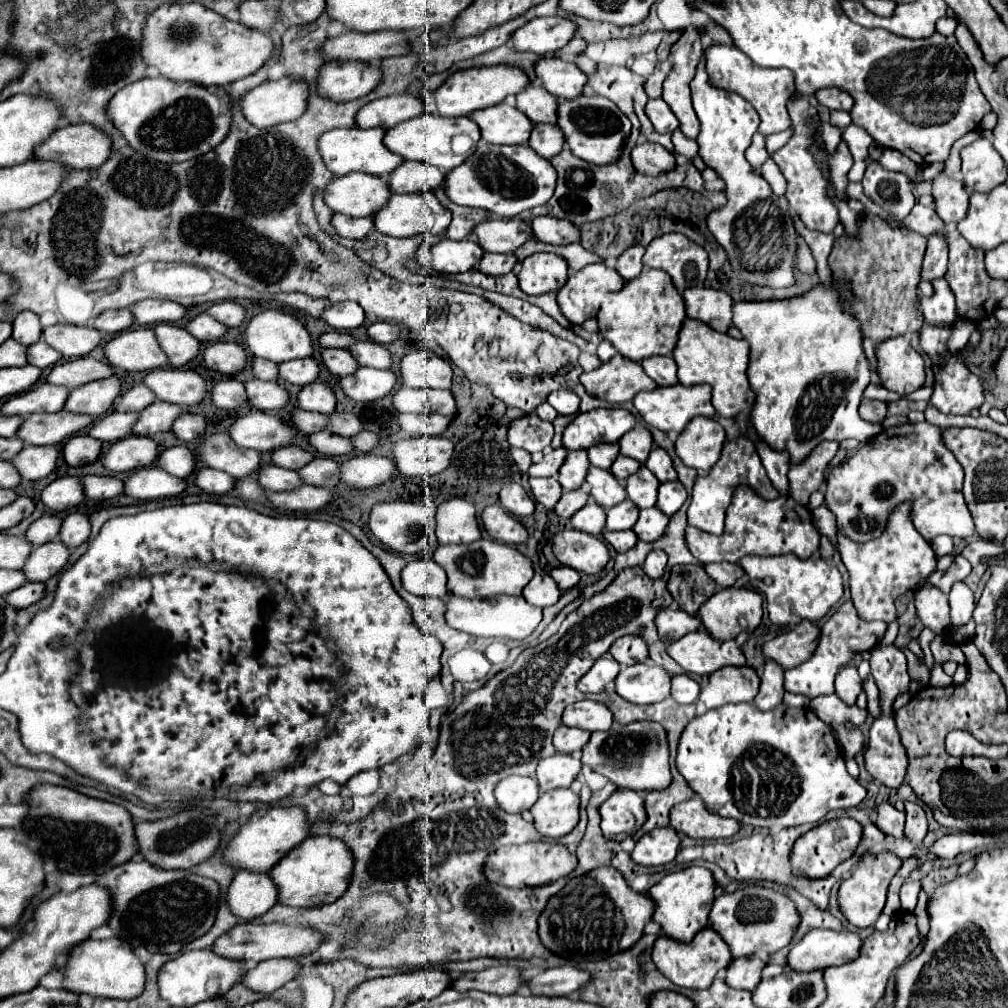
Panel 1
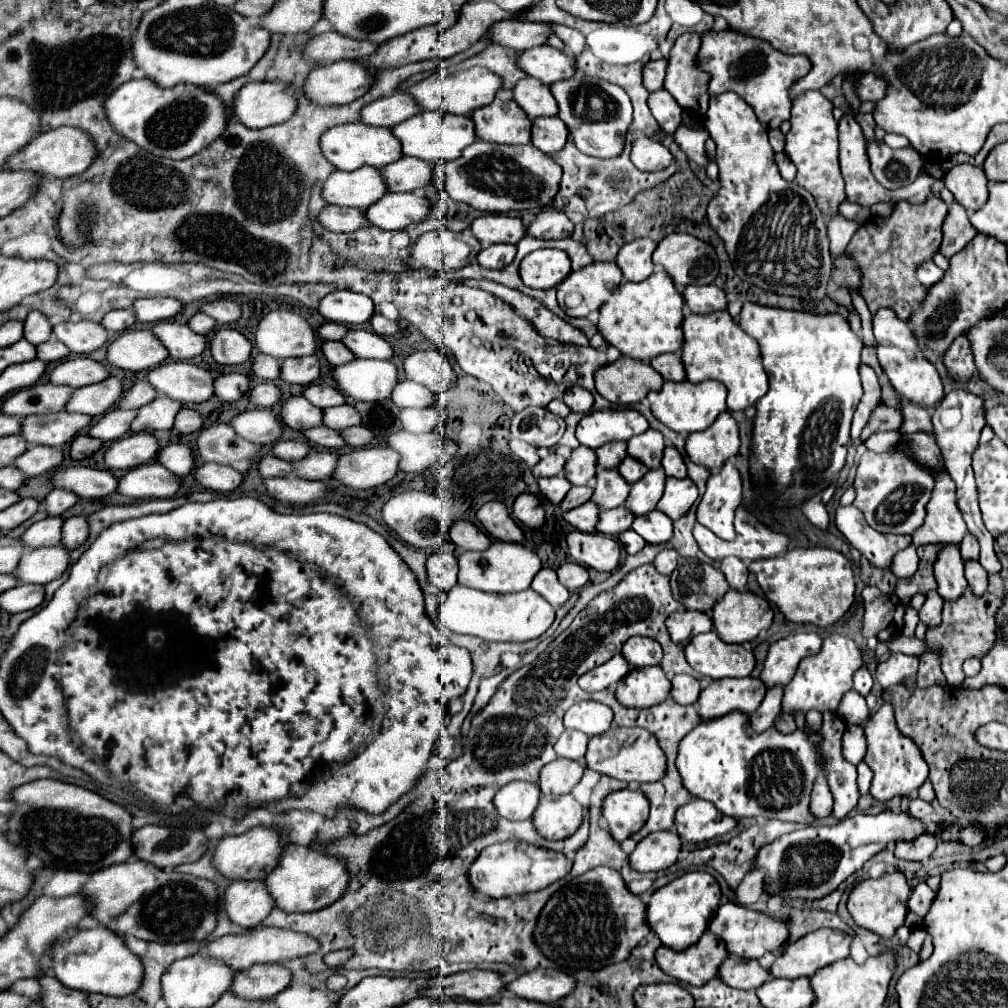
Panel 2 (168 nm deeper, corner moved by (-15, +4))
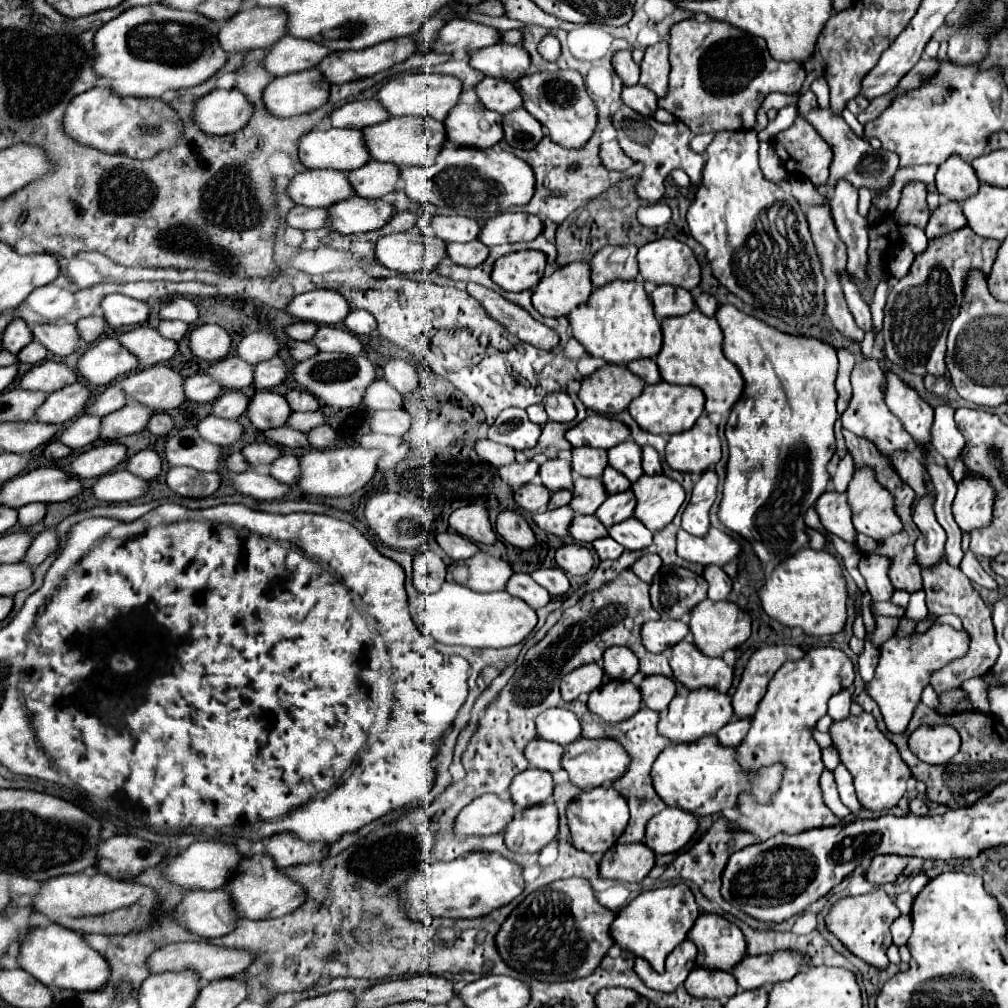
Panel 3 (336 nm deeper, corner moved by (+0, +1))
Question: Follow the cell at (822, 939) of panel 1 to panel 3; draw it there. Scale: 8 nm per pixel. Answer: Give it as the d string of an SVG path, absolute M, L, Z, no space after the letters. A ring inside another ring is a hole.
M774 952L764 956L746 956L732 974L744 990L754 990L764 984L776 984L782 980L790 980L804 968L804 956L800 952Z

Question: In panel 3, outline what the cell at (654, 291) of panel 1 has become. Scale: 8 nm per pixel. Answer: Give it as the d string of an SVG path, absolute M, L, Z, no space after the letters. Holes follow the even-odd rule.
M638 280L610 282L592 292L588 302L580 304L570 316L572 336L590 352L612 364L626 366L636 358L654 358L662 348L660 320L654 316L652 300Z

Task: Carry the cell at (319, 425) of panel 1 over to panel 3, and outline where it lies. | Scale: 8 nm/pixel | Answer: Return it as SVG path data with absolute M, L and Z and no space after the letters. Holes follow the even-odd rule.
M258 392L258 394L254 394L254 398L250 400L250 406L248 406L250 422L262 432L286 426L290 414L292 414L292 410L288 408L284 396L280 396L276 392Z

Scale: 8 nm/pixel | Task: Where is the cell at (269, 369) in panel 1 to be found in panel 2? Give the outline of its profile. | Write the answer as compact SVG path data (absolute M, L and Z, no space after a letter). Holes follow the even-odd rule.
M259 353L251 363L251 377L261 381L275 381L279 379L279 361Z

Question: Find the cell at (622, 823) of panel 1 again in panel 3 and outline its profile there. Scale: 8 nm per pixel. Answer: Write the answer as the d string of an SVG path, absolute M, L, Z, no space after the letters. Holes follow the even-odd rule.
M598 786L584 790L578 798L568 804L568 826L572 832L572 842L576 848L586 852L606 852L614 846L628 824L628 804L612 786Z

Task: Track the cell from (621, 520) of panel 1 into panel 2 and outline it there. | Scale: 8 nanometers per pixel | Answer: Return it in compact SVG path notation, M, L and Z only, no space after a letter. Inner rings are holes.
M623 507L601 511L599 513L599 521L595 525L595 531L603 533L603 535L609 535L609 537L617 537L627 527L631 527L633 517L635 515L633 513L627 513L627 509L623 509Z

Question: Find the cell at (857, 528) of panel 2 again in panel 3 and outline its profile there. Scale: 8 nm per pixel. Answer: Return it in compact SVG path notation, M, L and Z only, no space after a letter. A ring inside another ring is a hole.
M824 492L816 502L816 512L820 516L822 526L830 534L846 540L848 544L860 550L860 546L856 544L856 530L850 520L850 506L846 502L846 494Z

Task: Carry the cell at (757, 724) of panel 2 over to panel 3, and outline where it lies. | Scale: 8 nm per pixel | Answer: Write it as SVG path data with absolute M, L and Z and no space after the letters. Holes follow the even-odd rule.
M732 718L724 728L720 728L720 732L716 732L716 738L724 744L724 746L738 746L742 742L742 738L748 734L750 722L752 718Z

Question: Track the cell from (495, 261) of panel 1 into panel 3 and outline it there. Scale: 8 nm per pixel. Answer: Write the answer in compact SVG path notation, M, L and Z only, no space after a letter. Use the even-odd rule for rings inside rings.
M480 240L474 242L464 242L464 244L448 244L448 258L458 264L458 266L466 266L466 268L474 268L480 266L490 254L490 248L486 244L480 244Z

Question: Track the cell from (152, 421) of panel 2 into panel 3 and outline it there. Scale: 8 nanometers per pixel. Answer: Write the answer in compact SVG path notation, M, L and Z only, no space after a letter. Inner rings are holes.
M128 402L124 408L102 418L100 438L116 440L122 436L136 434L148 426L150 418L152 418L152 412L148 412L148 408L144 408L144 404Z

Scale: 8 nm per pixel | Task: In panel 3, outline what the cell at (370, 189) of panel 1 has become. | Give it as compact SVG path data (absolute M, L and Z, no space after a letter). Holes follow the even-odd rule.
M306 170L296 174L288 186L288 196L308 208L330 208L336 200L348 200L352 194L352 184L340 170Z

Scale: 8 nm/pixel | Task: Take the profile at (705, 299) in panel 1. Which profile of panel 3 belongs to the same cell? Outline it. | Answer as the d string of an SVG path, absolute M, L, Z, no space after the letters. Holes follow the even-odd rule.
M658 286L652 294L652 304L654 312L658 318L668 318L668 316L682 316L688 314L696 308L694 298L688 290L684 288L670 288L670 286Z

